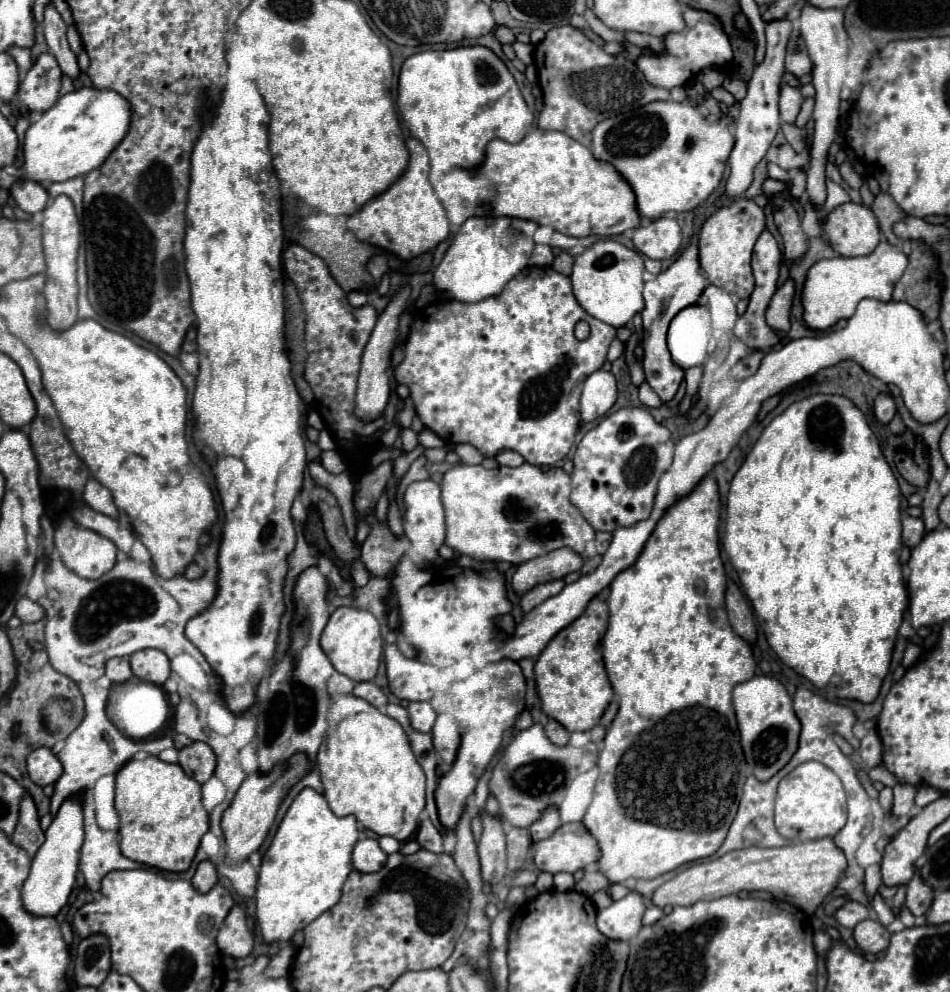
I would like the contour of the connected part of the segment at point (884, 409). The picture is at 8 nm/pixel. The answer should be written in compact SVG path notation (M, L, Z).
M879 394L875 398L875 404L873 404L873 410L875 410L875 418L883 424L889 424L895 416L895 402L889 394Z

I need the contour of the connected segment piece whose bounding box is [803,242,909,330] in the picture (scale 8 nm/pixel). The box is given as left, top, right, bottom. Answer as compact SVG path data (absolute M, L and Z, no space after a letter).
M881 242L873 254L869 256L857 256L857 258L833 258L833 260L821 260L817 262L809 274L803 288L803 318L809 328L825 330L839 322L839 318L851 318L857 304L863 298L875 298L875 300L891 300L893 288L897 280L903 276L905 268L909 264L909 258L905 252L901 252L897 246L889 242Z

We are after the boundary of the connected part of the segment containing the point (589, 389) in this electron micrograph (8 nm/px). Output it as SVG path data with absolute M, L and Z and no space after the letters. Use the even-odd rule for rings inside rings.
M607 370L593 372L583 386L581 394L581 420L591 422L611 410L617 400L617 380Z

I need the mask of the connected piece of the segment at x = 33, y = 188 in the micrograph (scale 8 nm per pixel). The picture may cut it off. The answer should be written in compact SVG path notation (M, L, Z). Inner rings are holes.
M33 180L13 182L13 186L9 188L9 194L17 202L17 206L29 214L41 212L49 202L47 190L39 182L33 182Z

